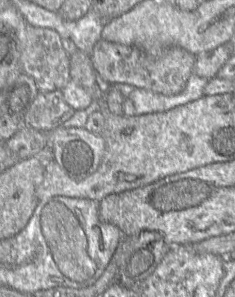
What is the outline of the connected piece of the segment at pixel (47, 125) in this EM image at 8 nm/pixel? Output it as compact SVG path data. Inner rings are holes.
M61 89L43 92L39 91L23 118L23 124L42 132L49 132L75 113L66 103Z

